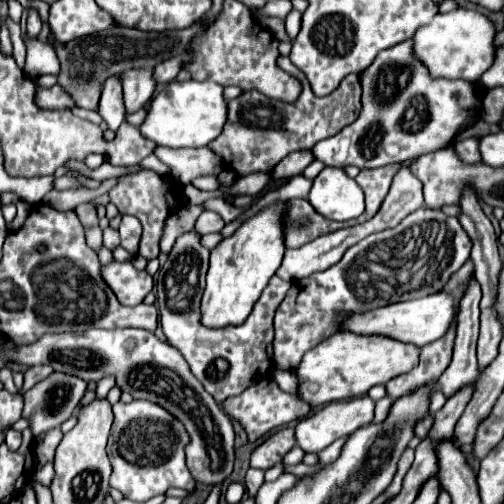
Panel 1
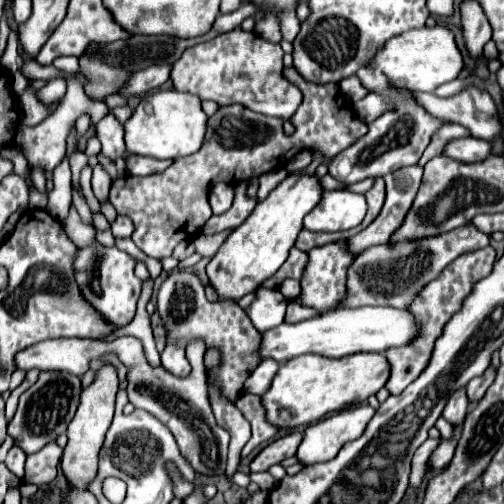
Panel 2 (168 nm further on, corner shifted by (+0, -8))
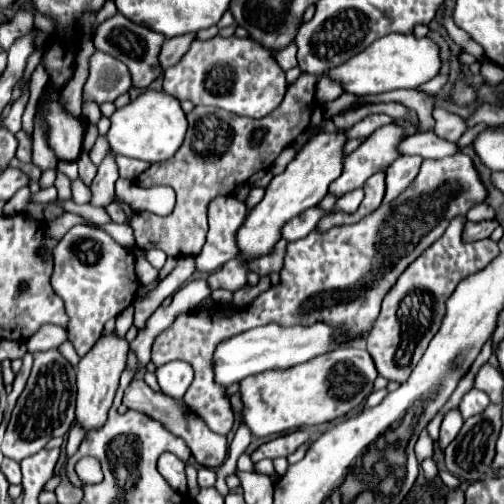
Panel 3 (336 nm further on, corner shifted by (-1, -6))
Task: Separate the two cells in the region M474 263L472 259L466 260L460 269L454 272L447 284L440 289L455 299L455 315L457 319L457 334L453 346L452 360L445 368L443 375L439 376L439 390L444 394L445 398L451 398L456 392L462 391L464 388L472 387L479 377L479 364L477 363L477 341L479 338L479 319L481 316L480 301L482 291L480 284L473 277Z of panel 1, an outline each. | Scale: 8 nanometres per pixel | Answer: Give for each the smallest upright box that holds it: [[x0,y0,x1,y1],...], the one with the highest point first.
[[440,259,474,315],[439,278,482,398]]

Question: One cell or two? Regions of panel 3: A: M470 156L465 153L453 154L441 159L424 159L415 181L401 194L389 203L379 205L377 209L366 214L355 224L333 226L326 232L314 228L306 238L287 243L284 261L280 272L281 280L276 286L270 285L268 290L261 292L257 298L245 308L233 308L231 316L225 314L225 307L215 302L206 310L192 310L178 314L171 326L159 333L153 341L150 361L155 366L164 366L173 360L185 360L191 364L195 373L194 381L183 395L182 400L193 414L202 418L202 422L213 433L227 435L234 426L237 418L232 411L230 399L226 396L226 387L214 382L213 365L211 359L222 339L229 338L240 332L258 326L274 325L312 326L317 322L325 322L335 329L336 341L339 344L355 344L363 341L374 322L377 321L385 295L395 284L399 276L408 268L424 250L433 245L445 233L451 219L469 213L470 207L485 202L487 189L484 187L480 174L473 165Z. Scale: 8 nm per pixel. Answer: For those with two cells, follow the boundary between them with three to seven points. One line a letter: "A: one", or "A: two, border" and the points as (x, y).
A: one

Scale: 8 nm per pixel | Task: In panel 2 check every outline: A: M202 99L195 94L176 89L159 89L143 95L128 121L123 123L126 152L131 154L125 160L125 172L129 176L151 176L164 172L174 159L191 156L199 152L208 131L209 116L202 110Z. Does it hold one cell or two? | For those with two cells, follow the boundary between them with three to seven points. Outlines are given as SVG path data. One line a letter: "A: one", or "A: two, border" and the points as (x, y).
A: two, border (131, 155), (149, 155), (161, 159), (173, 159)

